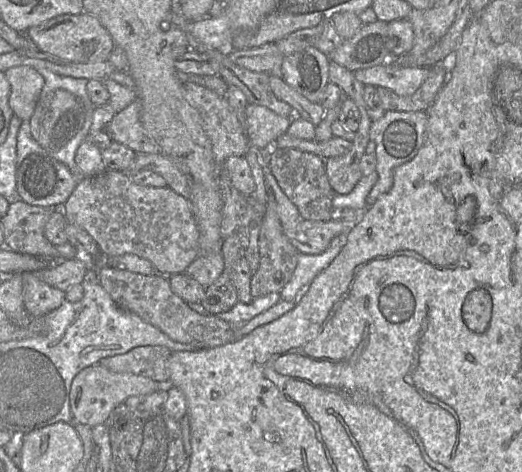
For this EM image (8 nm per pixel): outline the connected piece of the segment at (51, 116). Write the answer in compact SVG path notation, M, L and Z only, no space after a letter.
M57 89L38 99L28 119L31 135L47 152L57 151L80 130L85 113L79 98Z

